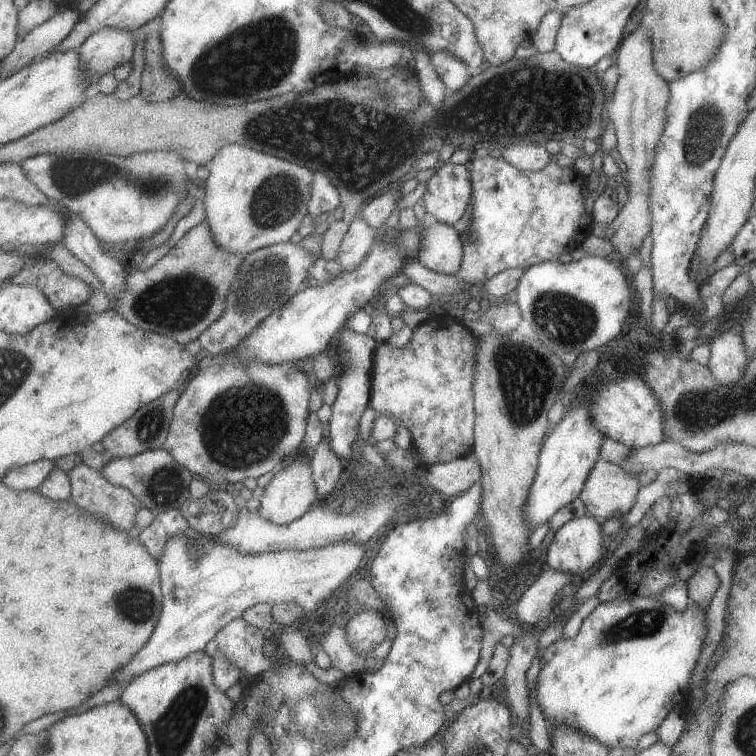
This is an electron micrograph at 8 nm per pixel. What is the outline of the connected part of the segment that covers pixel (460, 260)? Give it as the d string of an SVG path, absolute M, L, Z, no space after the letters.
M429 218L419 258L435 272L448 276L458 275L466 257L465 244L456 225Z

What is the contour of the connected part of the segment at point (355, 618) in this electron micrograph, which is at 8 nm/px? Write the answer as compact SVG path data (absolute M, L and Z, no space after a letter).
M376 610L351 614L347 626L350 643L365 655L372 653L388 639L390 621Z

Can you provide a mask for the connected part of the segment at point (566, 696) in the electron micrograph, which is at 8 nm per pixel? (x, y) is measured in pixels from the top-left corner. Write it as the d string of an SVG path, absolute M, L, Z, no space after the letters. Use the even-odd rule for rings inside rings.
M620 596L612 602L602 602L586 618L580 628L580 632L574 638L560 638L556 643L546 648L541 659L542 669L538 676L538 687L536 699L542 714L550 725L566 723L567 726L583 731L588 737L593 737L596 741L602 742L610 749L617 747L631 747L638 751L640 738L649 732L657 732L660 724L666 719L668 712L672 711L680 704L680 694L688 695L692 692L690 688L690 678L706 644L706 613L708 608L704 609L695 603L690 604L684 612L678 612L672 606L664 604L657 599L645 597L634 597L629 600L626 596Z

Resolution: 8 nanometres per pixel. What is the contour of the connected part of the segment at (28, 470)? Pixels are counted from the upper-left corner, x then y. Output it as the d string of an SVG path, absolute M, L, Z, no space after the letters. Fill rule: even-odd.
M51 459L39 461L35 464L12 470L12 473L9 473L3 482L10 487L18 488L20 491L27 489L39 490L44 485L44 482L51 478L56 468L56 462Z

